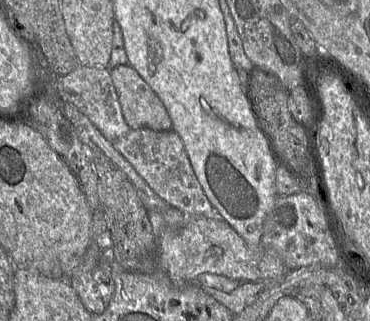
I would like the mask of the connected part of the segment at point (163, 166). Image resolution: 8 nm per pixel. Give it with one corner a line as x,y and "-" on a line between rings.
79,66
68,75
57,76
54,86
62,101
73,104
87,116
150,188
171,207
179,209
190,217
221,218
206,197
178,133
174,130
133,129
126,123
110,70

